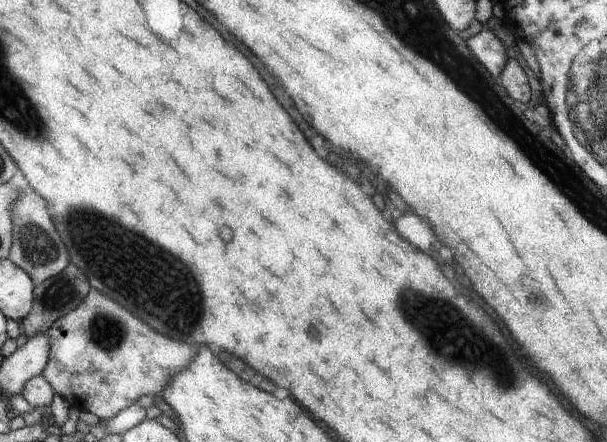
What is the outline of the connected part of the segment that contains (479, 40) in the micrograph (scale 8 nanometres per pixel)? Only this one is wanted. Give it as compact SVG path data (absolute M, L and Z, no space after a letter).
M483 29L467 41L476 58L490 71L491 75L499 78L508 62L505 50L508 48L493 30Z

